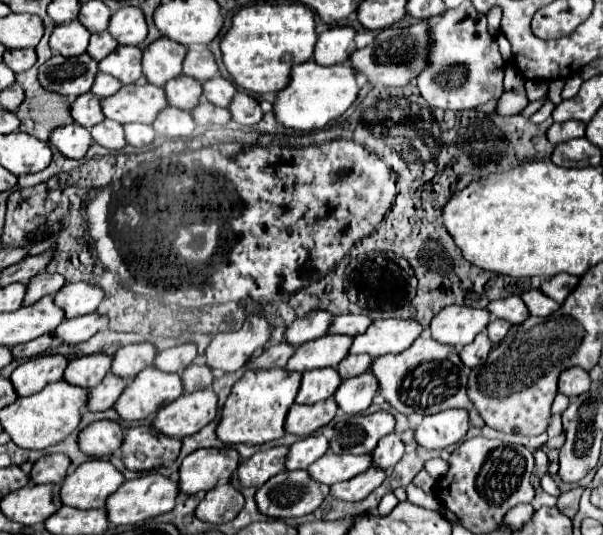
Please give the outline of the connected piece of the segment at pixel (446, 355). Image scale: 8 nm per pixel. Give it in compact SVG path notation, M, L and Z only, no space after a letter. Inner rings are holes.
M419 337L413 347L403 353L389 353L373 359L371 371L379 379L379 393L403 415L433 415L451 407L467 407L467 411L471 411L471 425L483 425L483 419L477 415L467 397L469 369L465 369L459 351L453 345L437 343L431 337Z

